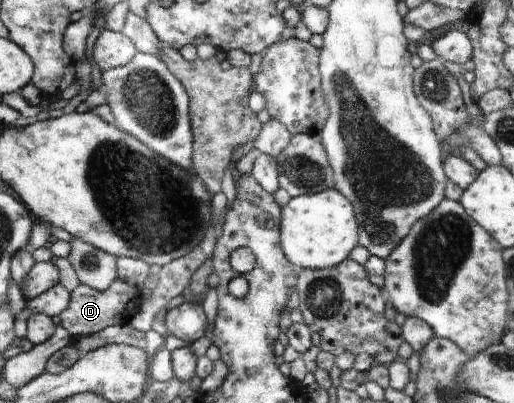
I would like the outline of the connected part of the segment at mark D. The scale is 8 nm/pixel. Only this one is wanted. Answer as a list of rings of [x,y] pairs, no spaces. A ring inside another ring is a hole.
[[[116,278],[112,285],[104,291],[98,291],[81,285],[71,293],[71,300],[68,308],[57,317],[57,324],[62,326],[72,341],[77,341],[83,337],[98,334],[104,328],[113,325],[126,325],[132,316],[139,311],[144,304],[141,292],[134,286],[126,284],[124,280]]]

